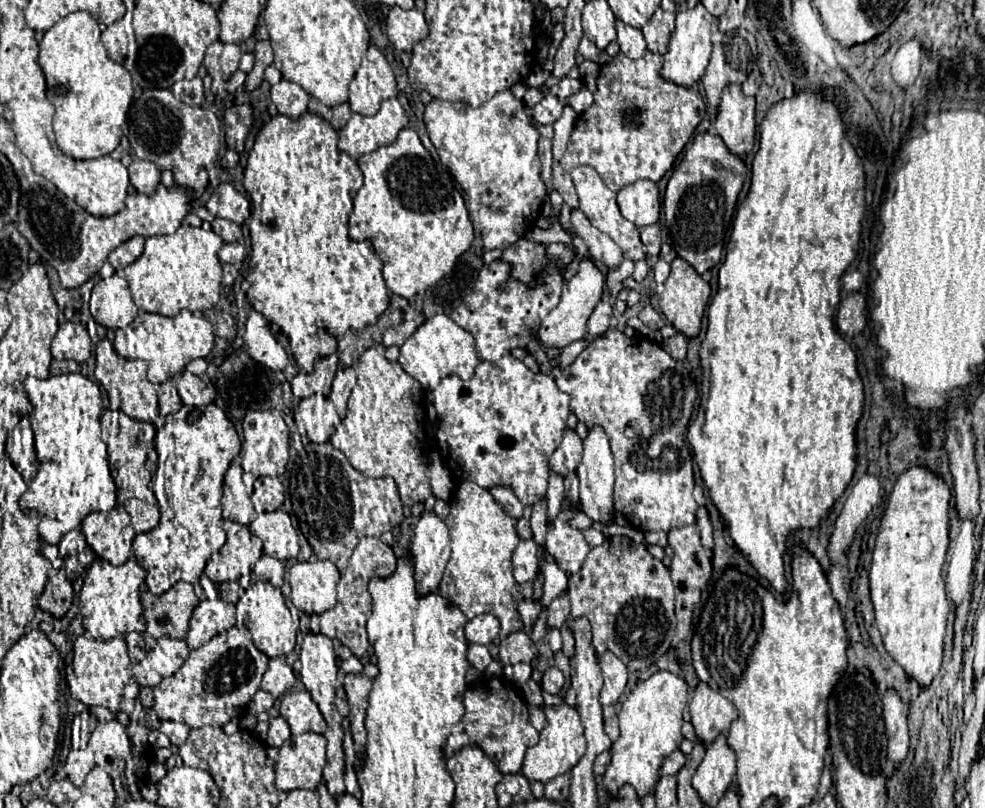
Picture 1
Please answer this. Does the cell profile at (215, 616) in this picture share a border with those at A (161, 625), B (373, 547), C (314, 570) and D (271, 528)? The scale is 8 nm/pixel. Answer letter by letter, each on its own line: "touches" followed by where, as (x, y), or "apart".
A: touches (189, 621)
B: apart
C: apart
D: apart

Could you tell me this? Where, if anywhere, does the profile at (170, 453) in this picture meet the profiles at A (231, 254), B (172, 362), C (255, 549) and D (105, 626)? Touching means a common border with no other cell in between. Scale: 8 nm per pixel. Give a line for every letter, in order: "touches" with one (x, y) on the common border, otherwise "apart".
A: apart
B: apart
C: touches (219, 549)
D: touches (142, 567)

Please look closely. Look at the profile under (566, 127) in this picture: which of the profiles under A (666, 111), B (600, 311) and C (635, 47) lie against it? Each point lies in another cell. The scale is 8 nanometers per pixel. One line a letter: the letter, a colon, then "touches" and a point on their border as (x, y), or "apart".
A: touches (569, 138)
B: apart
C: apart

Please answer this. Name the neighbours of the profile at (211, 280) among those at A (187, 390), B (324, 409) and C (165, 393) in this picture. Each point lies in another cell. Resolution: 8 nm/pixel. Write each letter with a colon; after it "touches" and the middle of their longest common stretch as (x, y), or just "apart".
A: apart
B: apart
C: apart

